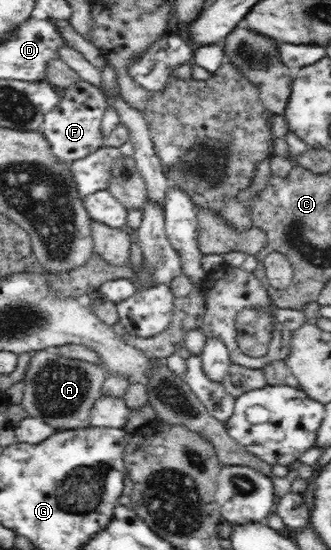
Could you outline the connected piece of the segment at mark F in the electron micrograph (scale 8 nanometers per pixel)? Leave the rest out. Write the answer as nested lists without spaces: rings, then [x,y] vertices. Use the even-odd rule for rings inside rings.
[[[81,79],[72,87],[61,90],[60,104],[51,113],[47,113],[41,127],[55,157],[62,163],[71,165],[104,147],[101,123],[108,108],[107,98],[100,89]]]

